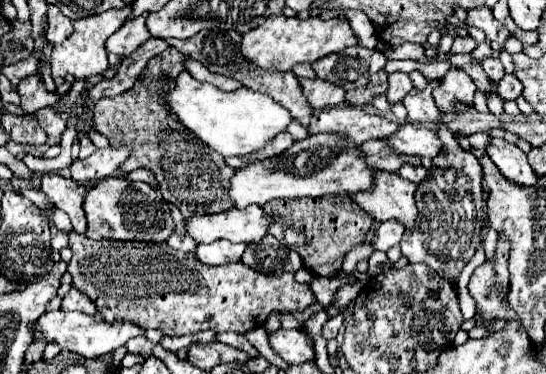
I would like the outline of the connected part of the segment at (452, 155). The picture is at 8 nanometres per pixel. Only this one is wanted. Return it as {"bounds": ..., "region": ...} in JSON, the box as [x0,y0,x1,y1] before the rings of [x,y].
{"bounds":[399,80,485,282],"region":[[[429,80],[425,90],[411,90],[407,98],[403,98],[403,106],[407,108],[409,120],[425,122],[427,126],[437,126],[437,136],[443,142],[439,156],[431,162],[427,176],[417,184],[417,206],[419,206],[419,222],[415,230],[405,230],[403,240],[399,242],[403,256],[413,264],[421,262],[439,272],[445,280],[457,282],[461,270],[475,256],[475,250],[481,246],[481,230],[483,230],[483,202],[485,194],[481,188],[481,166],[473,152],[463,150],[455,134],[447,128],[447,124],[437,118],[443,116],[435,106],[431,92],[439,84],[439,80]]]}

